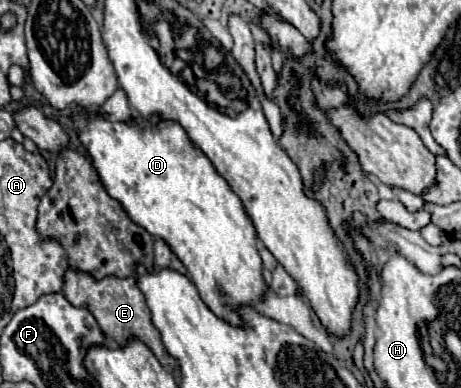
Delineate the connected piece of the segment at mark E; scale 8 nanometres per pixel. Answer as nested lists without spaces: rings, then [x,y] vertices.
[[[68,268],[64,272],[64,288],[62,288],[62,292],[64,292],[64,296],[68,298],[70,304],[84,306],[84,308],[88,308],[92,312],[92,316],[96,318],[98,326],[102,328],[102,334],[106,336],[106,340],[126,344],[126,340],[130,336],[136,336],[156,354],[156,358],[162,362],[164,368],[168,368],[170,372],[176,372],[176,360],[172,356],[168,356],[168,352],[164,350],[164,346],[160,342],[160,334],[156,334],[156,328],[152,326],[150,310],[146,306],[144,294],[136,286],[134,276],[128,276],[128,278],[106,276],[102,280],[96,280],[88,272]]]

